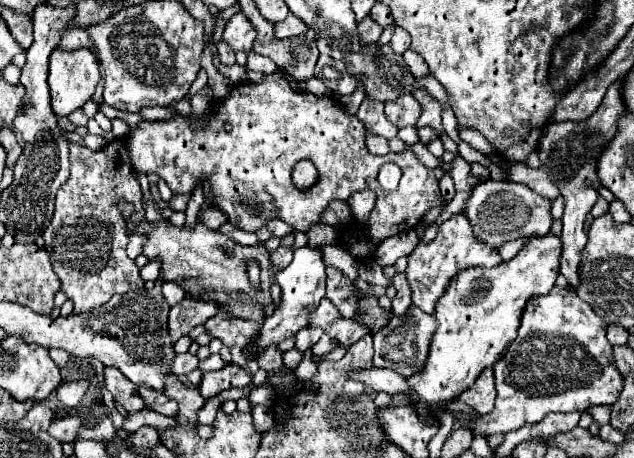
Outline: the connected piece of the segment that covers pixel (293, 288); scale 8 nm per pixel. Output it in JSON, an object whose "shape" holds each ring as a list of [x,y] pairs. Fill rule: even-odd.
{"shape":[[[309,245],[301,247],[301,249],[295,249],[295,257],[293,257],[291,265],[277,273],[277,283],[281,287],[281,303],[275,307],[273,315],[269,315],[263,321],[257,339],[243,349],[243,355],[247,359],[259,357],[267,347],[277,345],[277,343],[285,341],[287,337],[293,337],[299,329],[309,325],[311,311],[325,297],[325,263],[323,263],[323,257],[321,257],[319,249],[309,247]]]}

